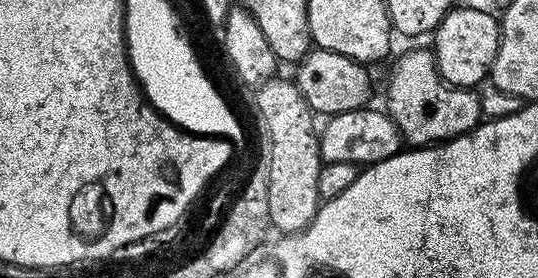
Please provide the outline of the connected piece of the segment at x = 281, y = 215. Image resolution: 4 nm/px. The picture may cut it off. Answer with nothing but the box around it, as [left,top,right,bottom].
[255,78,324,234]

